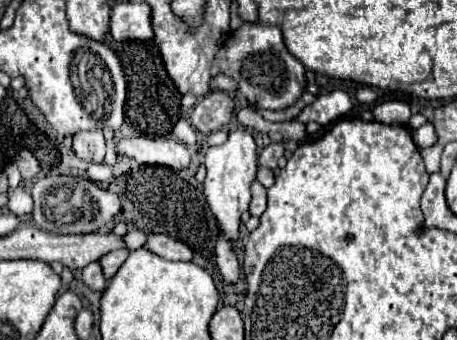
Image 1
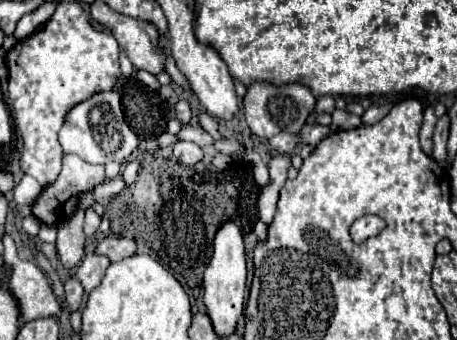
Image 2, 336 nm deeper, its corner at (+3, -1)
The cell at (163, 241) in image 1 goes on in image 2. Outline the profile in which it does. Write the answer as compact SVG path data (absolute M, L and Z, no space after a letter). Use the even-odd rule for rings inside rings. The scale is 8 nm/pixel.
M106 236L98 246L98 254L106 254L112 262L118 262L122 258L136 254L136 242L132 238L120 238L120 236Z

